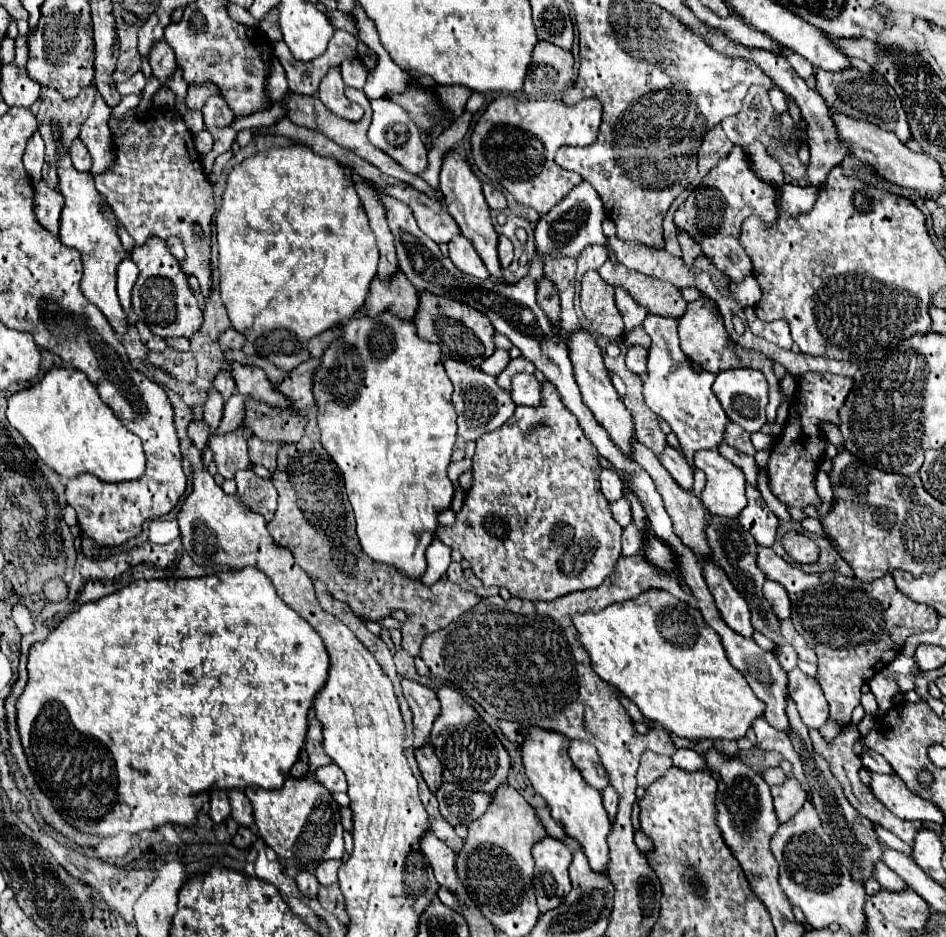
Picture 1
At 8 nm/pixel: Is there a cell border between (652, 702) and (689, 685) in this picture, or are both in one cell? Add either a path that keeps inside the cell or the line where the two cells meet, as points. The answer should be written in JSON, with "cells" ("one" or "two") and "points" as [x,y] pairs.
{"cells":"one","points":[[672,697]]}

